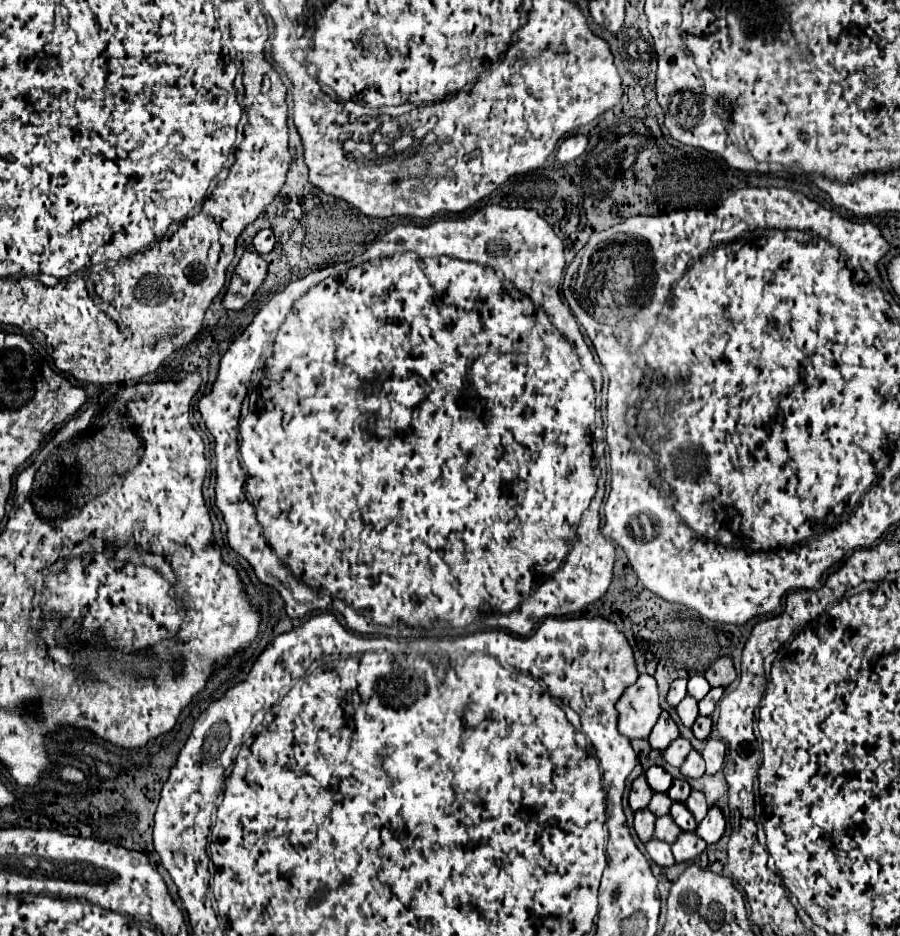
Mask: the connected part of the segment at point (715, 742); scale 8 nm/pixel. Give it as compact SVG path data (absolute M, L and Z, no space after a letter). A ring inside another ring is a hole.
M708 738L702 756L706 760L706 774L716 774L724 764L724 756L726 756L724 742L720 738Z

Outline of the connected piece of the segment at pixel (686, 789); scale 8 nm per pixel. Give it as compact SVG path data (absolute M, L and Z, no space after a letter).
M676 778L674 782L672 782L672 786L670 786L670 796L672 796L672 800L674 802L684 802L686 800L686 796L690 794L690 784L686 782L686 780L682 780L682 778Z

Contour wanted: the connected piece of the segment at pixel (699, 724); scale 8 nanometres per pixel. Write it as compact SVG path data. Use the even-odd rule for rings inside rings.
M698 716L694 726L692 726L692 730L694 730L696 738L706 740L710 736L710 730L712 730L712 718L710 716Z

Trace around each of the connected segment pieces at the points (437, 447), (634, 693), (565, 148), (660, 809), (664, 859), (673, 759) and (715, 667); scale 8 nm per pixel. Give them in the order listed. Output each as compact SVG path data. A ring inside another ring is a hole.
M492 204L492 206L480 208L478 212L474 212L474 214L468 216L468 218L438 220L438 222L434 222L434 224L430 224L430 226L417 226L411 223L398 224L388 233L380 237L378 242L374 242L374 244L362 254L361 258L360 256L356 256L356 258L352 258L350 262L338 262L338 264L326 266L326 268L322 268L322 270L314 270L314 272L310 272L308 276L304 276L304 278L300 278L300 280L292 280L282 292L278 292L276 296L272 296L272 298L266 302L268 308L262 310L262 312L258 312L258 314L254 316L254 320L248 324L248 328L230 344L230 348L226 350L226 354L224 354L222 360L220 360L218 378L216 378L212 390L210 390L206 396L202 396L202 400L198 402L198 410L200 410L200 414L202 414L202 418L204 418L204 422L206 422L208 430L210 430L210 434L214 436L214 442L216 442L216 446L214 446L214 452L216 452L216 476L220 476L220 478L216 478L216 506L220 508L220 512L222 512L222 516L224 516L224 522L226 522L226 526L228 526L228 544L230 544L230 548L232 548L234 552L238 552L242 558L250 560L250 566L254 568L254 572L256 572L256 576L258 576L258 580L260 580L262 584L270 586L272 590L276 590L276 592L282 596L282 600L284 600L284 604L286 604L286 614L288 614L290 618L304 618L306 614L316 612L316 610L338 610L338 612L344 616L346 624L348 624L354 632L358 632L358 634L370 634L370 636L398 636L398 630L384 630L386 626L406 626L406 628L416 628L416 630L426 630L426 628L436 628L436 626L464 628L464 626L468 626L468 624L472 624L472 622L476 622L476 620L486 618L486 620L488 620L488 626L498 626L500 630L508 630L510 634L516 634L516 636L528 636L528 634L532 632L532 628L534 628L542 618L548 618L548 616L568 616L568 614L580 612L584 606L592 604L594 600L598 600L598 598L602 598L602 596L606 594L606 590L608 590L608 586L610 586L610 582L612 582L612 568L614 568L614 560L616 560L616 550L614 550L614 542L600 532L600 518L596 518L600 517L600 509L605 495L606 480L605 477L600 477L598 480L600 470L598 470L598 466L596 466L596 464L598 464L598 458L602 458L606 446L605 431L603 430L600 415L600 393L603 386L603 376L601 366L594 365L600 363L595 362L592 352L590 348L588 348L588 344L586 344L586 340L584 340L584 336L582 336L582 332L580 332L580 328L578 328L578 324L576 324L576 318L574 318L572 312L570 312L570 306L560 298L560 286L562 286L564 266L566 266L566 258L564 258L564 250L562 250L562 240L554 234L554 230L550 228L550 224L548 224L544 218L540 218L534 210L528 210L528 208L504 208L504 206ZM286 304L292 304L290 312L284 312L284 310L286 310ZM280 306L282 306L282 314L286 314L286 320L282 320L282 328L276 328L276 320L280 320ZM236 450L240 450L242 464L244 464L246 470L248 470L248 478L246 478L244 468L240 466L240 458L238 458L238 452L236 452ZM258 522L262 524L262 530L264 530L266 540L270 540L270 546L274 548L274 552L278 552L278 558L280 558L284 564L276 558L276 554L272 552L272 548L266 544L264 536L260 534L260 524L258 524ZM308 584L310 584L312 588L330 592L330 596L334 596L334 598L330 598L330 596L326 596L326 594L320 594L318 590L312 590ZM336 598L342 600L342 602L346 602L346 604L338 604Z
M640 674L618 700L618 730L626 738L648 738L662 708L658 702L658 684L654 676Z
M584 134L568 136L568 138L560 144L560 148L558 148L558 152L556 152L556 158L558 158L558 162L570 162L570 160L578 158L578 156L586 150L586 146L588 146L588 138L586 138Z
M654 792L648 808L650 808L650 812L654 812L656 816L664 816L664 814L670 812L670 804L672 804L672 800L670 800L670 796L668 796L666 792Z
M652 838L652 840L646 842L646 850L648 850L652 862L656 862L658 866L672 866L674 864L674 856L670 852L670 844L668 842Z
M678 736L666 750L664 750L664 758L670 766L680 766L682 760L686 760L688 752L692 750L690 740L686 740L684 736Z
M724 656L724 658L718 658L706 672L704 672L706 680L712 684L712 686L728 686L730 682L734 682L736 678L736 668L732 664L732 658L730 656Z

